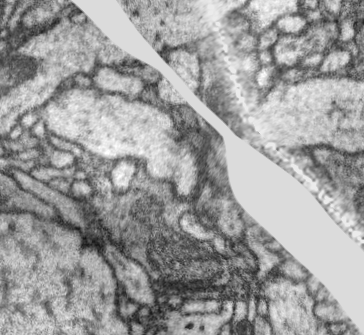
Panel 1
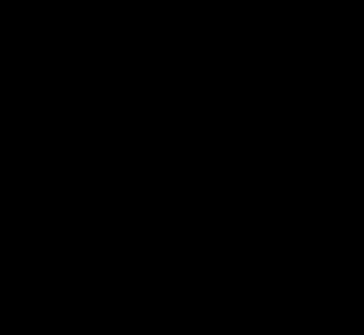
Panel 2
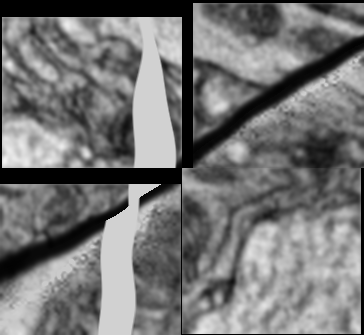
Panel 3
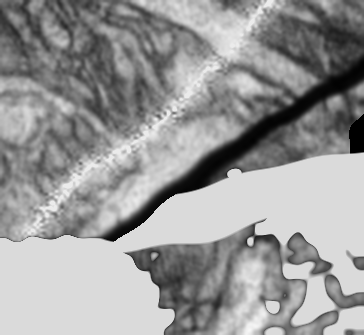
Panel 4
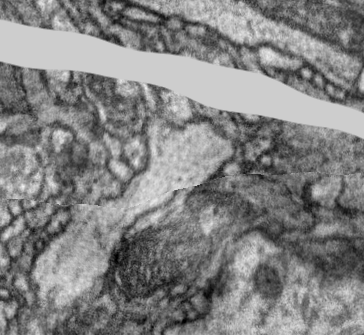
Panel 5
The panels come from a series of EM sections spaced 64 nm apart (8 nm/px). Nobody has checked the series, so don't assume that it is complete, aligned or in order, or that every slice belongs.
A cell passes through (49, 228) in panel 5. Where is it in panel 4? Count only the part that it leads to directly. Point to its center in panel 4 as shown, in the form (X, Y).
(82, 208)

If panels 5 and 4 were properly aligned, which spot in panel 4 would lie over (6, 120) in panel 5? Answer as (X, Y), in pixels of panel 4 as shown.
(7, 82)

